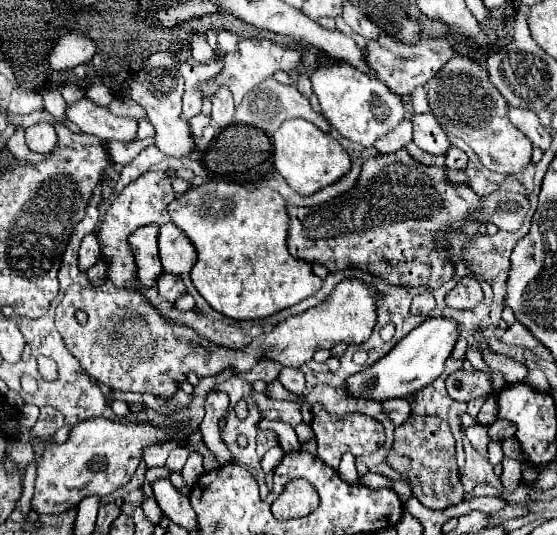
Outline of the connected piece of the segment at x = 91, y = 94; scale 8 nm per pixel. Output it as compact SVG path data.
M95 84L85 90L85 96L90 98L98 106L106 106L114 100L115 96L104 85Z

